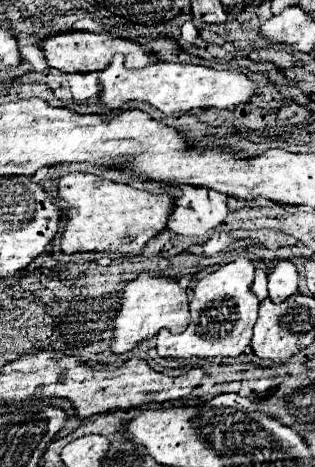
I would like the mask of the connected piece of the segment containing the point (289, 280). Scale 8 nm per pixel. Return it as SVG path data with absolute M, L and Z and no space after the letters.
M287 259L277 261L277 265L269 273L269 297L271 297L271 301L281 303L289 295L297 293L297 283L299 283L297 267Z

